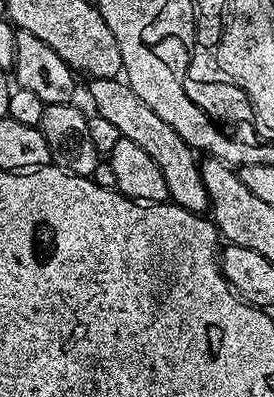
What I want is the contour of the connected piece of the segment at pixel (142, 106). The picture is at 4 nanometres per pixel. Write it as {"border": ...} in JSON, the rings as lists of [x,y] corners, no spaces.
{"border":[[[123,78],[115,79],[93,79],[87,84],[88,95],[92,98],[95,114],[106,117],[117,127],[121,139],[134,141],[134,145],[140,146],[146,154],[154,160],[154,165],[162,169],[162,177],[166,177],[166,189],[168,199],[179,205],[182,209],[190,209],[197,213],[204,213],[209,210],[208,197],[205,185],[200,172],[201,164],[198,162],[198,155],[193,148],[189,147],[186,140],[178,137],[138,93]]]}

